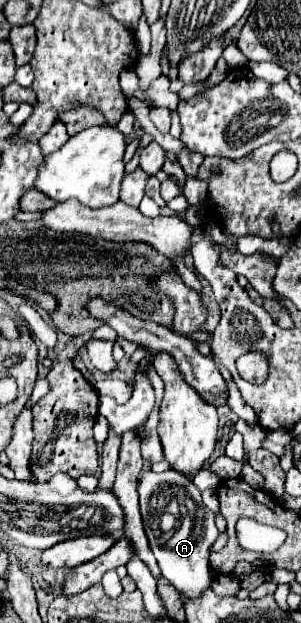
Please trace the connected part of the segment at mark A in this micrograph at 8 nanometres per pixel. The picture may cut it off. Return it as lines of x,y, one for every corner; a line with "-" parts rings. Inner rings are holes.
151,470
151,472
143,472
139,480
139,502
141,502
145,534
159,562
161,574
187,600
199,598
205,590
211,588
211,582
213,582
213,576
209,572
209,550
219,534
213,522
213,512
203,504
199,488
175,470
167,470
161,474
-
163,512
171,512
175,518
175,526
167,532
159,528
159,520

